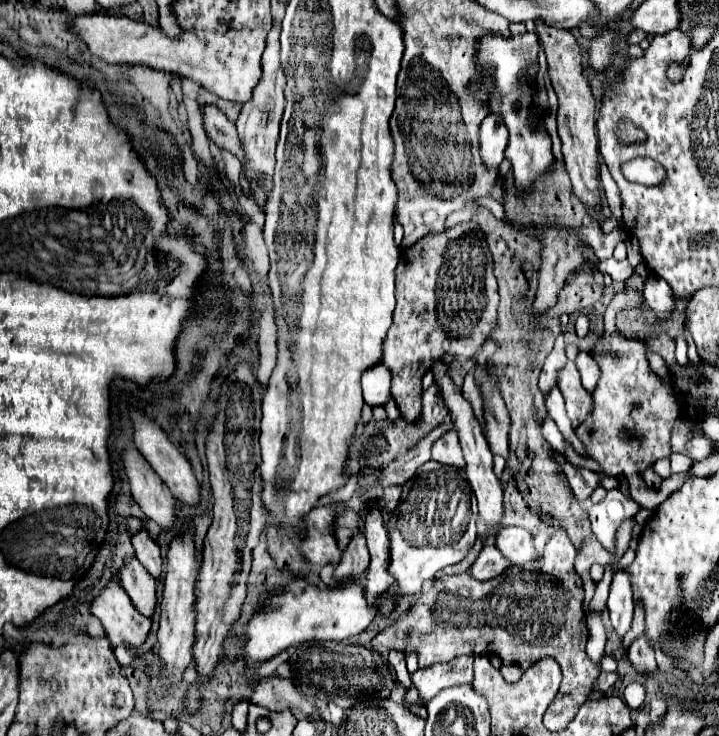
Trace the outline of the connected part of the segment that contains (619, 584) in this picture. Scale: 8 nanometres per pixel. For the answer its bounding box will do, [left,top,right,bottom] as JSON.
[608,570,634,638]

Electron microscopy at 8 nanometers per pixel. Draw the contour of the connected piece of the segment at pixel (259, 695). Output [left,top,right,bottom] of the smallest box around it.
[252,678,322,720]

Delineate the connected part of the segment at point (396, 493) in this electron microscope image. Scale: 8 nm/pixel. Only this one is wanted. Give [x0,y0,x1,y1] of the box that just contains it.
[384,486,402,510]

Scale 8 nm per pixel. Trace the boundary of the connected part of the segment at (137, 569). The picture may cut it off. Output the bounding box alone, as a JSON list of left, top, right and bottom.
[120,558,156,618]

